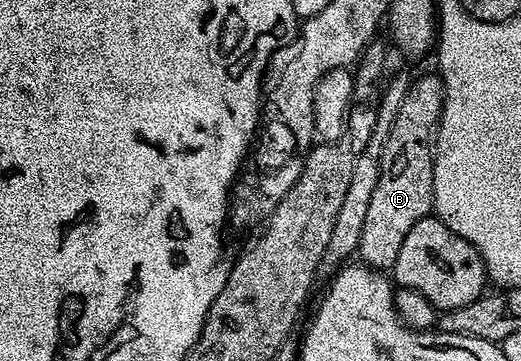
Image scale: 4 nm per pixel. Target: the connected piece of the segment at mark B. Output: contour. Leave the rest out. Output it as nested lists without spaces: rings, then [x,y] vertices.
[[[435,73],[417,82],[415,79],[409,85],[402,108],[398,108],[398,116],[394,116],[394,128],[390,128],[390,136],[386,136],[386,144],[382,148],[378,182],[361,230],[358,258],[363,265],[381,272],[391,271],[392,265],[398,260],[398,248],[402,248],[402,240],[406,240],[406,232],[410,232],[418,220],[433,213],[432,152],[434,131],[440,125],[443,107],[444,82]]]

